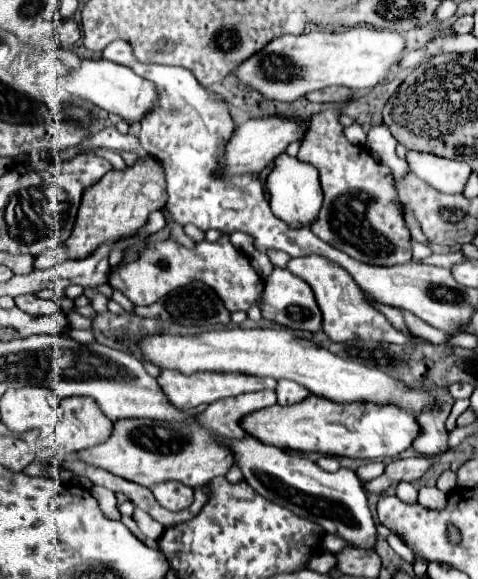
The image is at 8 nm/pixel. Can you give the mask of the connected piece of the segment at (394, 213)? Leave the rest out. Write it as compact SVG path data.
M339 104L315 114L311 132L297 154L297 158L319 170L325 194L319 220L311 226L311 232L359 262L375 266L407 264L413 258L411 234L405 224L403 208L397 204L393 172L389 166L377 162L367 148L345 140L339 116Z

